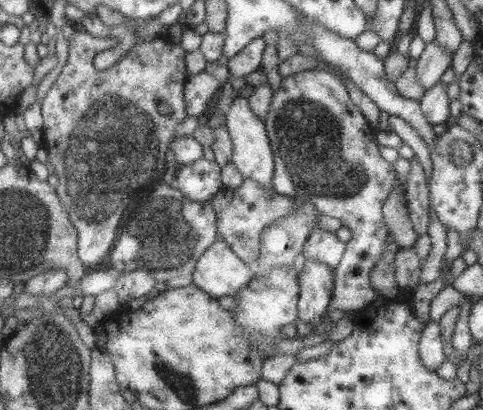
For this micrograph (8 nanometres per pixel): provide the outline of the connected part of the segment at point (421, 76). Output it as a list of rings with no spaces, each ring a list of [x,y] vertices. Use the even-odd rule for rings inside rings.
[[[435,40],[427,42],[422,54],[417,60],[415,67],[415,78],[417,84],[427,90],[435,82],[439,82],[443,72],[451,65],[451,57],[447,50],[443,50]]]

